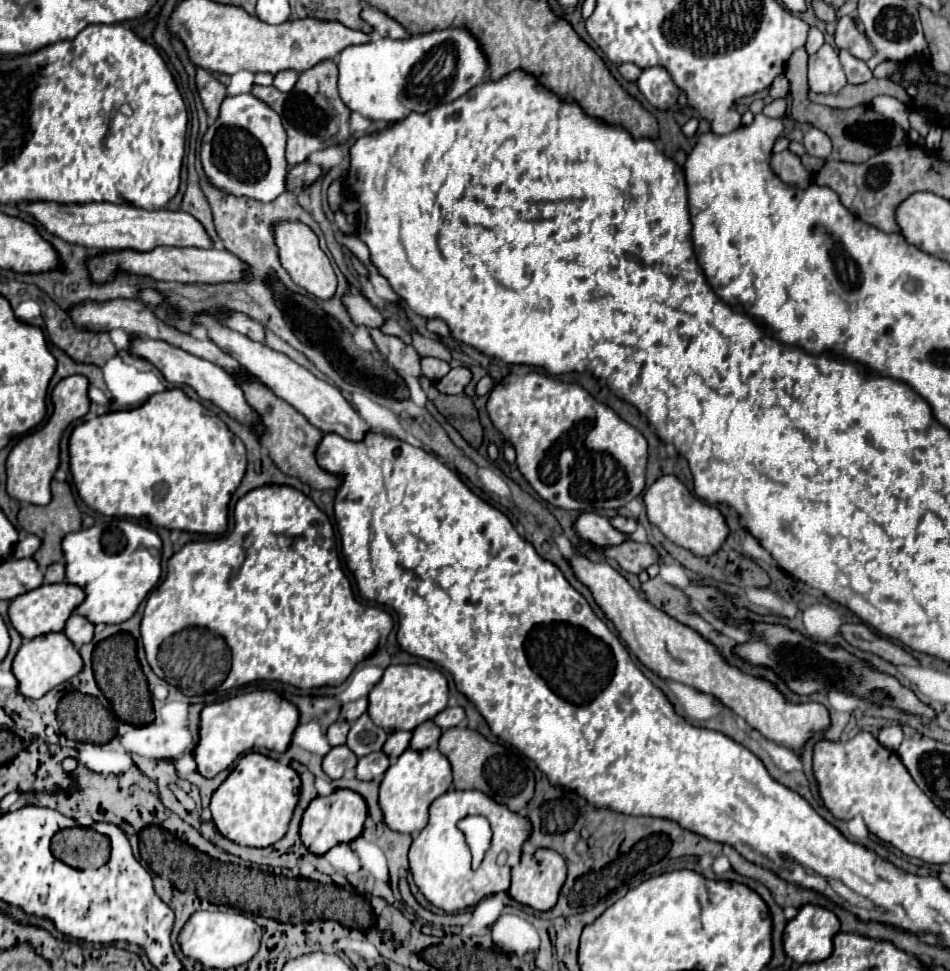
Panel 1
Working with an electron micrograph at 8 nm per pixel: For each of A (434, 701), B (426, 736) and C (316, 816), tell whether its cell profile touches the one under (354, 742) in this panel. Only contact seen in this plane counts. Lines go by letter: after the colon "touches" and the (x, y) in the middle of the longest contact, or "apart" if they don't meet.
A: touches (376, 724)
B: apart
C: apart

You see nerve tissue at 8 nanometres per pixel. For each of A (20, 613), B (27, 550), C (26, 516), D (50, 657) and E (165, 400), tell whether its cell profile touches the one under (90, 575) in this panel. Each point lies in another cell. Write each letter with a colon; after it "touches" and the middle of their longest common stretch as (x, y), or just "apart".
A: touches (82, 590)
B: apart
C: touches (62, 541)
D: apart
E: touches (125, 517)

